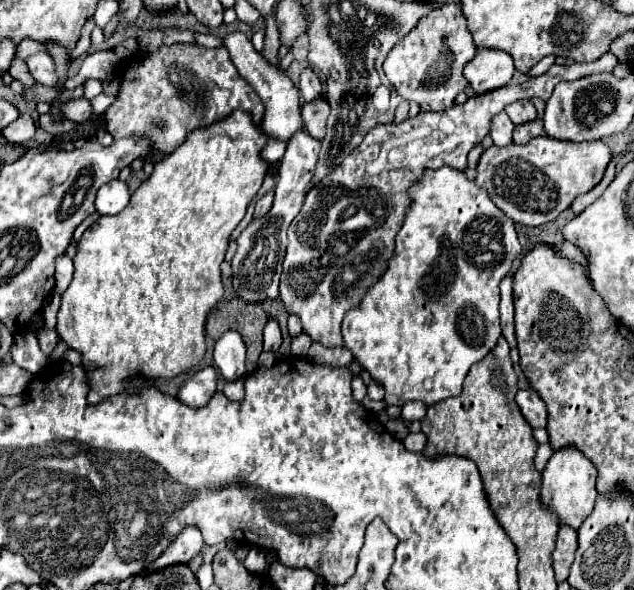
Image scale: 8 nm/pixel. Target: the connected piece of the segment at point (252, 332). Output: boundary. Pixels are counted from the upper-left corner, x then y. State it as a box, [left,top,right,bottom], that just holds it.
[207,298,285,372]

